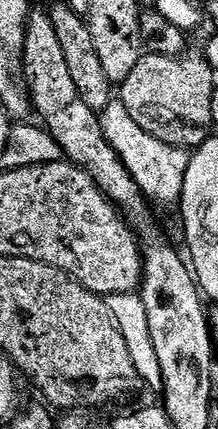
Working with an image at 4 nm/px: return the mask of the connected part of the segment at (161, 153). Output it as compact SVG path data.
M114 99L104 110L101 110L100 118L109 145L122 159L123 165L138 183L145 198L164 205L177 204L185 183L186 169L189 167L189 152L162 143L145 132L138 123L134 122L133 117L126 111L125 105L118 99Z

